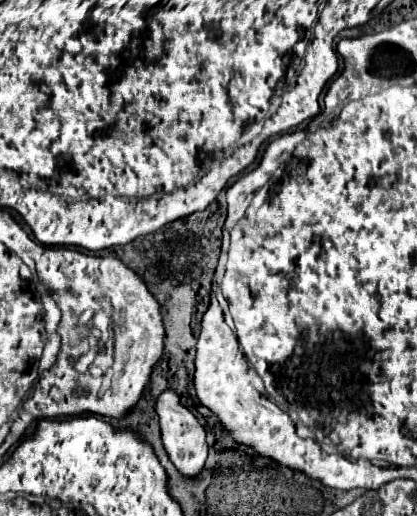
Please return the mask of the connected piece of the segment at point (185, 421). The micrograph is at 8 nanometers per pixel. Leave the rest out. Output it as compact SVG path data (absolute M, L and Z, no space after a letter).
M166 389L158 401L156 401L156 413L160 417L160 429L162 429L162 443L164 449L170 457L170 461L174 463L174 467L178 469L180 475L192 479L196 477L206 463L206 455L208 455L208 445L206 445L206 431L204 427L198 423L198 419L178 401L176 393Z

